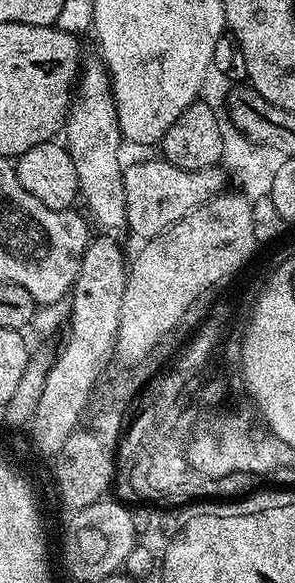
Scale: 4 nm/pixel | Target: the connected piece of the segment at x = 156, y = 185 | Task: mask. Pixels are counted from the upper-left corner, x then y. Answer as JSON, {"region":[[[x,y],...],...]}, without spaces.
{"region":[[[162,157],[147,159],[144,163],[127,163],[123,169],[123,189],[125,193],[125,213],[128,232],[140,235],[140,240],[152,239],[169,230],[174,223],[181,221],[194,207],[201,206],[224,190],[225,171],[216,165],[186,171],[174,167]]]}

